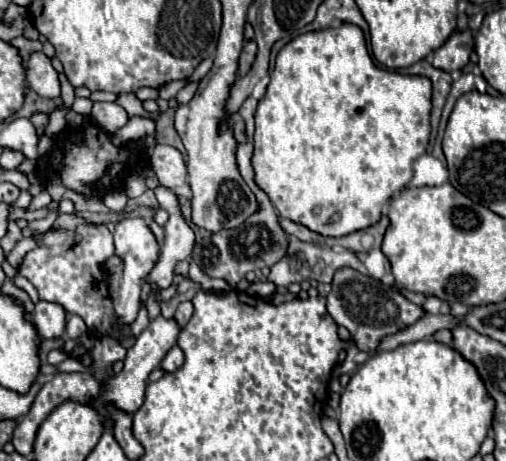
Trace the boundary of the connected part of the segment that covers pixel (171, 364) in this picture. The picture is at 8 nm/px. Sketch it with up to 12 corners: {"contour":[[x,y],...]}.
{"contour":[[178,345],[162,359],[166,373],[176,371],[184,363],[182,349]]}

